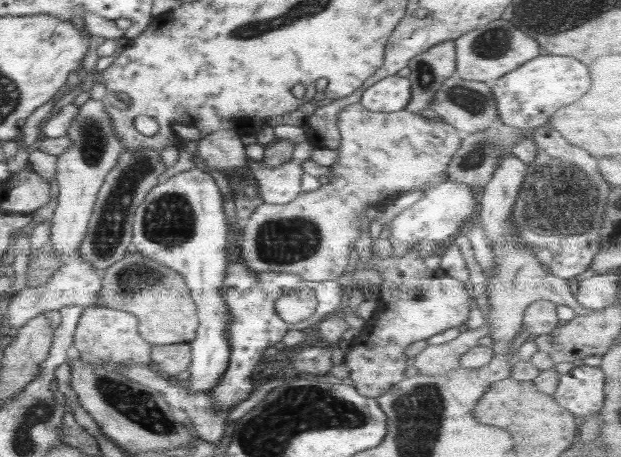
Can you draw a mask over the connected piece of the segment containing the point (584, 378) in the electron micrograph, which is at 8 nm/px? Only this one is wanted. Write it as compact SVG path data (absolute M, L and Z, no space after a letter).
M577 364L559 378L554 399L579 421L591 418L604 405L605 374L599 367Z

